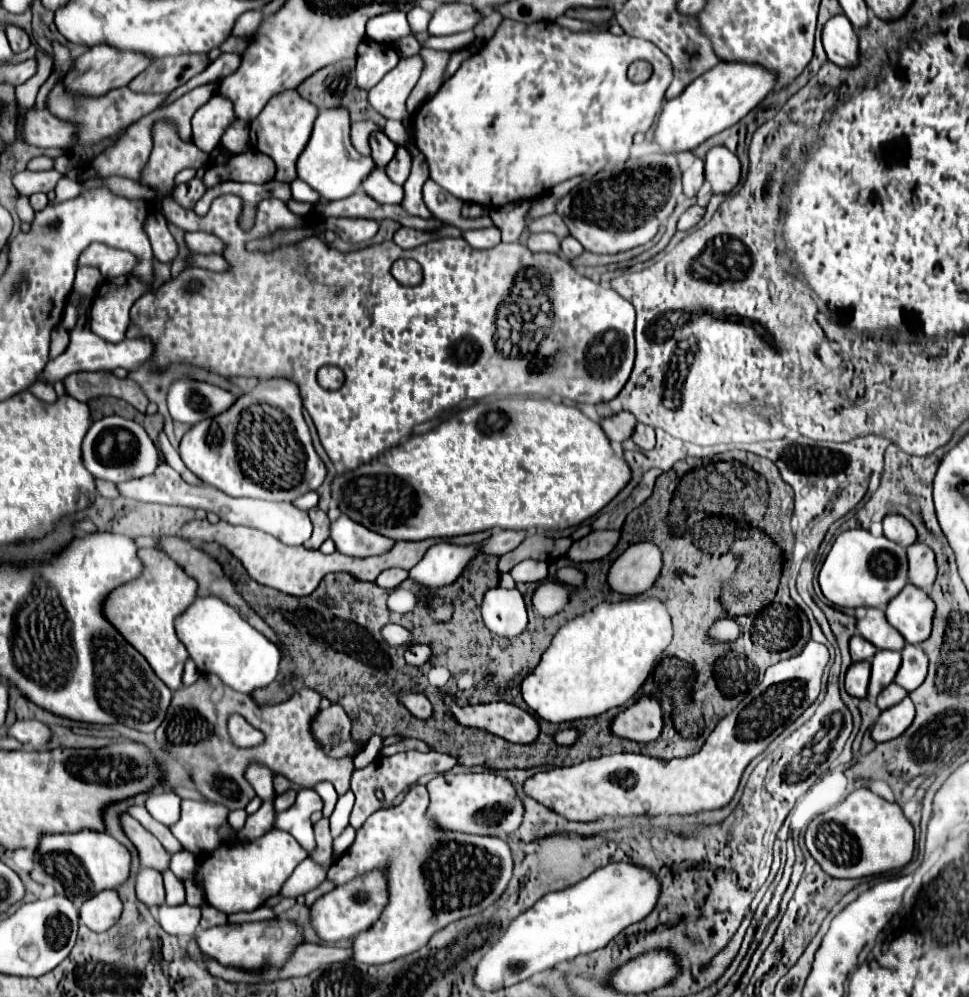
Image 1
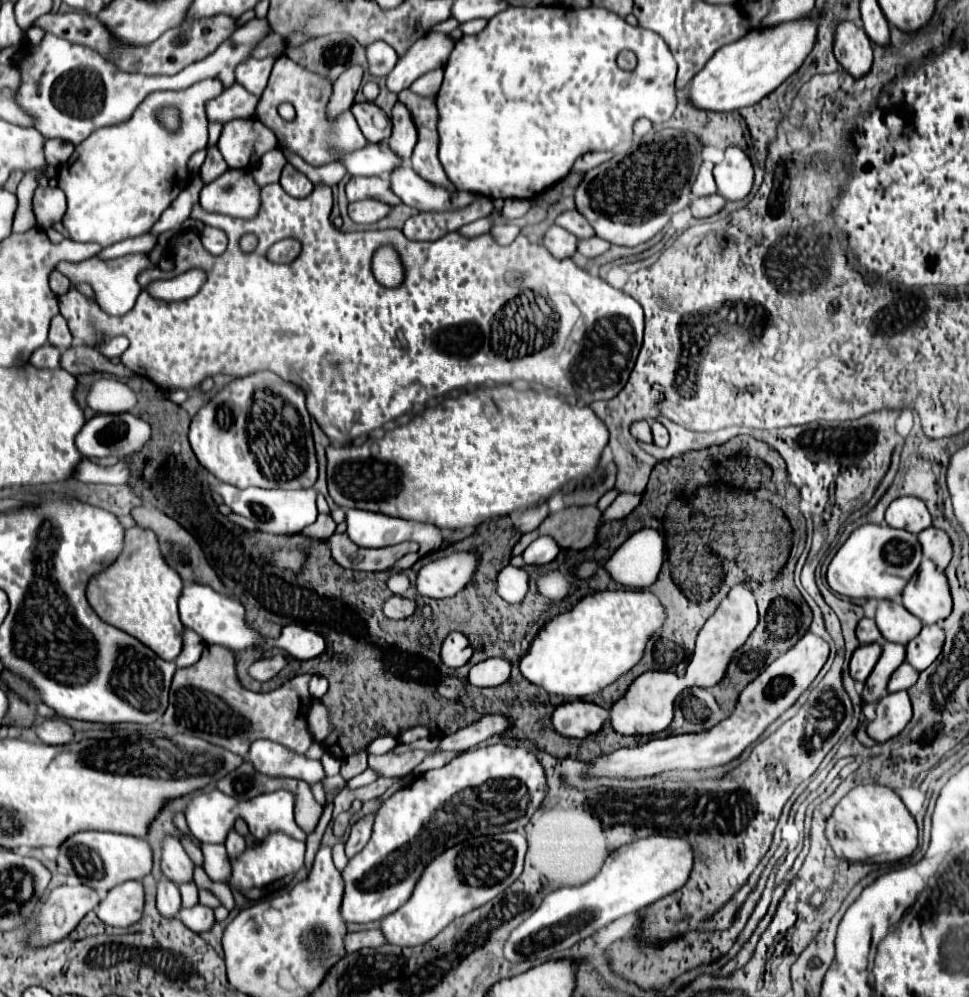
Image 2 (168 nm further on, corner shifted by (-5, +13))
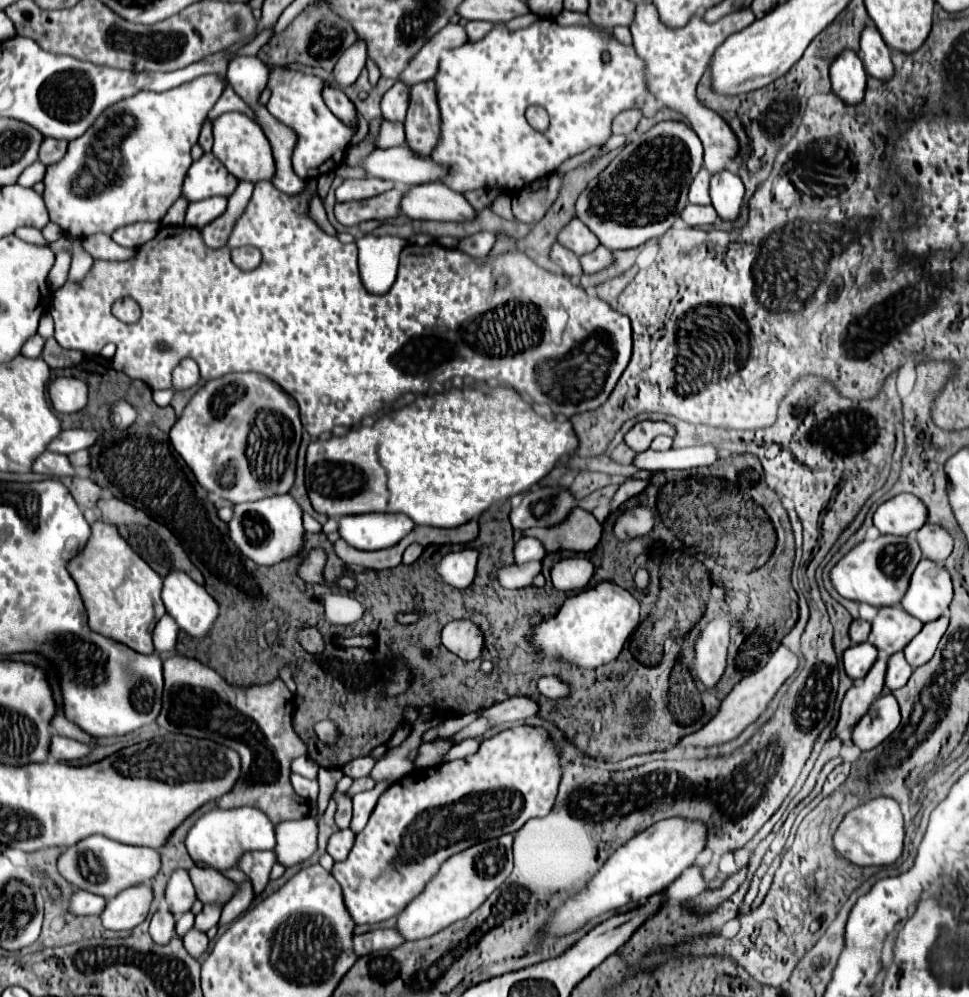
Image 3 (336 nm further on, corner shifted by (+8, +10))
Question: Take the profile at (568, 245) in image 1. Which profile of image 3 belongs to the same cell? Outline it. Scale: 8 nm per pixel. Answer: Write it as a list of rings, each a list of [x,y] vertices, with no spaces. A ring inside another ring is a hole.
[[[598,245],[592,253],[580,257],[580,265],[584,273],[596,273],[610,263],[612,263],[612,251],[608,251],[604,245]]]

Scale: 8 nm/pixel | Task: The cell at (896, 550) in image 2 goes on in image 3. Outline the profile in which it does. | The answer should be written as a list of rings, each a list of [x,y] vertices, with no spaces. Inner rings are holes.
[[[880,535],[870,541],[864,539],[854,545],[830,571],[832,587],[844,597],[858,603],[868,603],[872,607],[898,605],[904,597],[910,575],[922,559],[920,547],[912,537],[896,537],[896,535]]]

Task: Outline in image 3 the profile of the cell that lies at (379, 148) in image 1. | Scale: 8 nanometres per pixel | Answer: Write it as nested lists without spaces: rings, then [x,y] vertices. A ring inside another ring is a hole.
[[[326,85],[324,91],[322,91],[322,97],[328,105],[328,109],[346,125],[350,125],[352,129],[358,127],[358,113],[356,113],[356,107],[354,103],[336,87],[330,87]]]

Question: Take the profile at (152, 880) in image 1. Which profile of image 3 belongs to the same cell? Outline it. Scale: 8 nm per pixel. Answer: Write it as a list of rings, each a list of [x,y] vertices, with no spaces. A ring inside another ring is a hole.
[[[158,909],[154,915],[152,915],[152,921],[150,921],[150,935],[156,943],[164,945],[170,941],[174,933],[174,917],[172,913],[164,911],[164,909]]]

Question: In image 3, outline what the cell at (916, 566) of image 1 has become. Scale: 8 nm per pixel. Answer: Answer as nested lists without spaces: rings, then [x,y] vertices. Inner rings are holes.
[[[926,523],[918,531],[916,541],[922,549],[922,555],[930,561],[936,561],[938,565],[942,565],[946,561],[946,557],[952,553],[952,537],[940,525],[928,525]]]

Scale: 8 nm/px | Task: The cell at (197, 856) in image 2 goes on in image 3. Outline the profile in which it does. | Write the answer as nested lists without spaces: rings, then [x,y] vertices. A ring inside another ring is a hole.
[[[192,867],[192,869],[188,869],[188,875],[190,875],[196,895],[202,903],[226,903],[236,889],[236,883],[226,879],[216,869]]]

